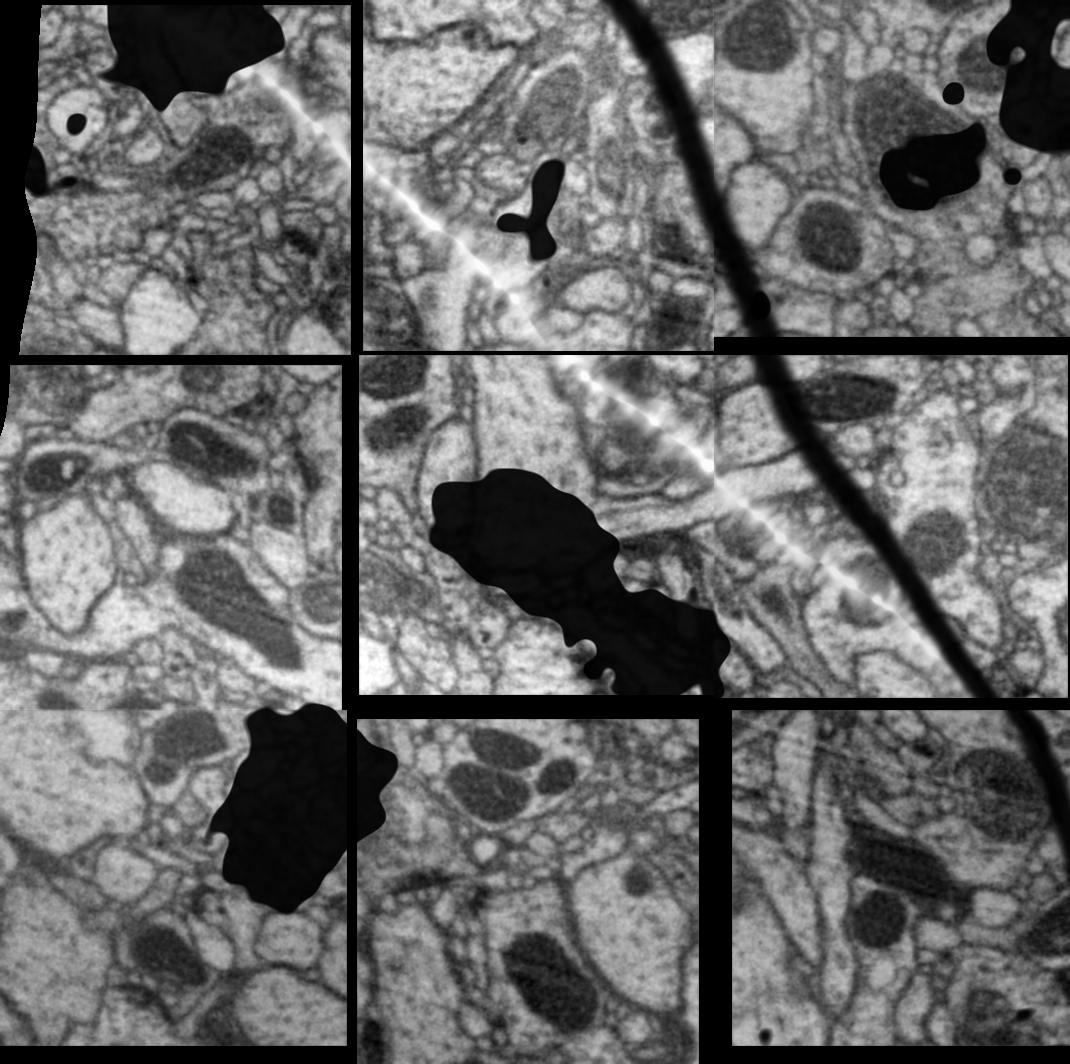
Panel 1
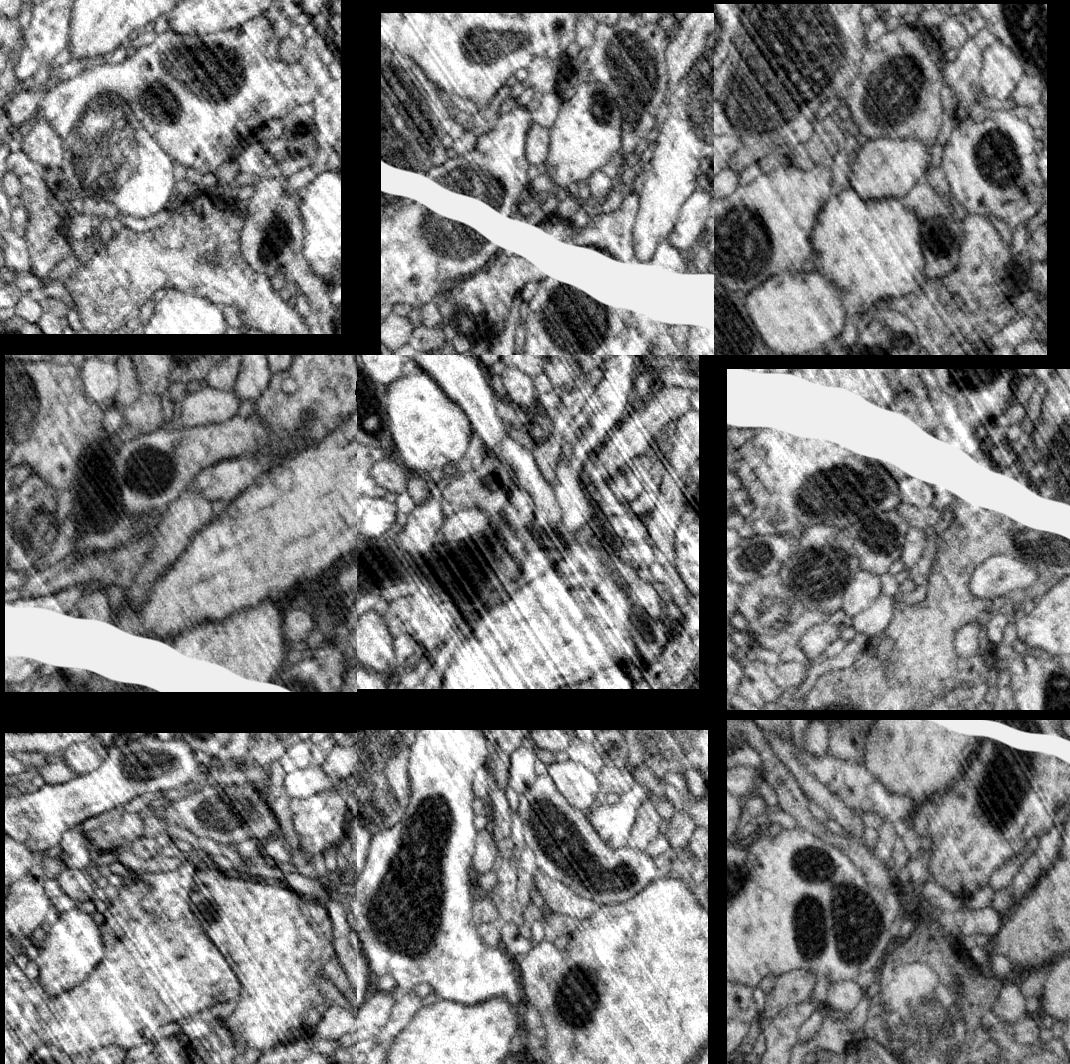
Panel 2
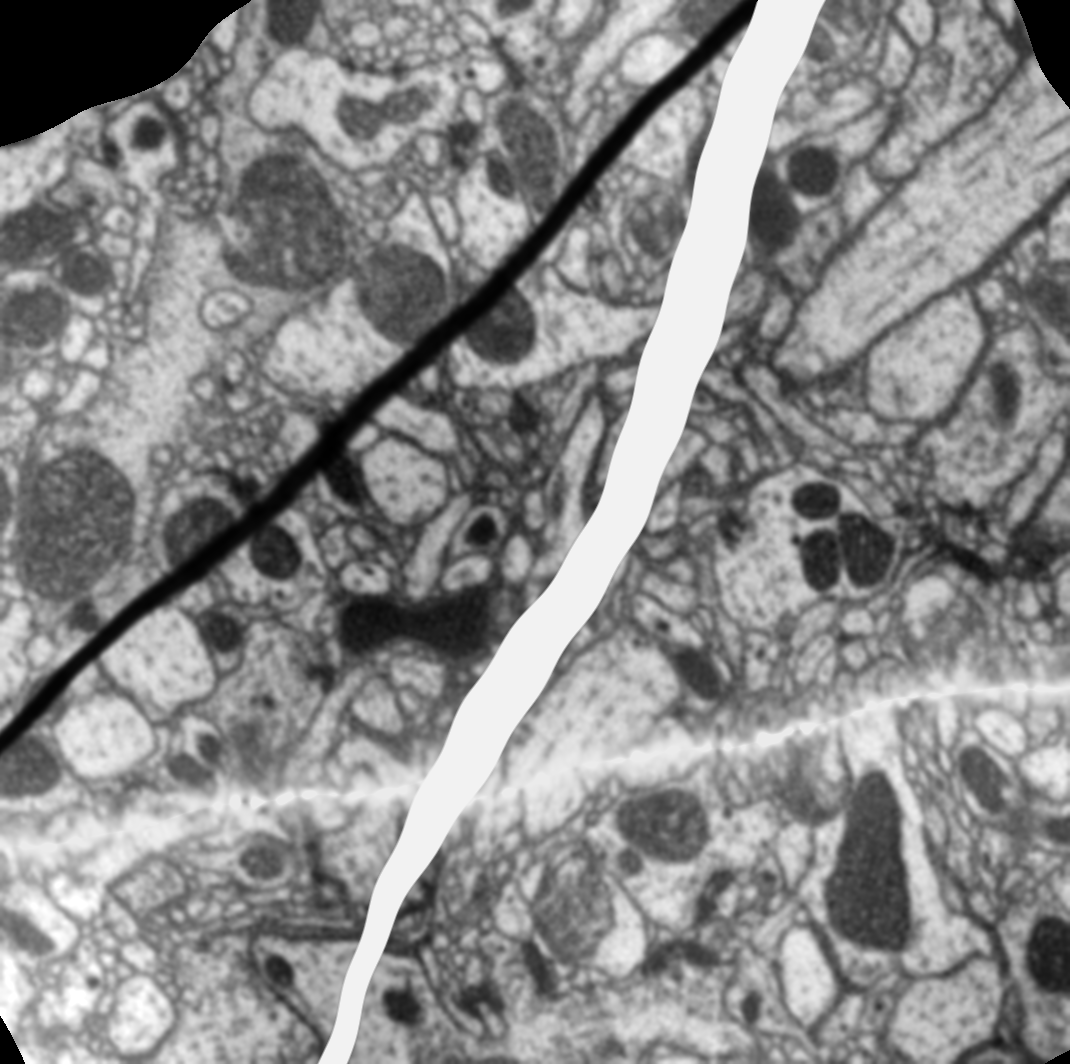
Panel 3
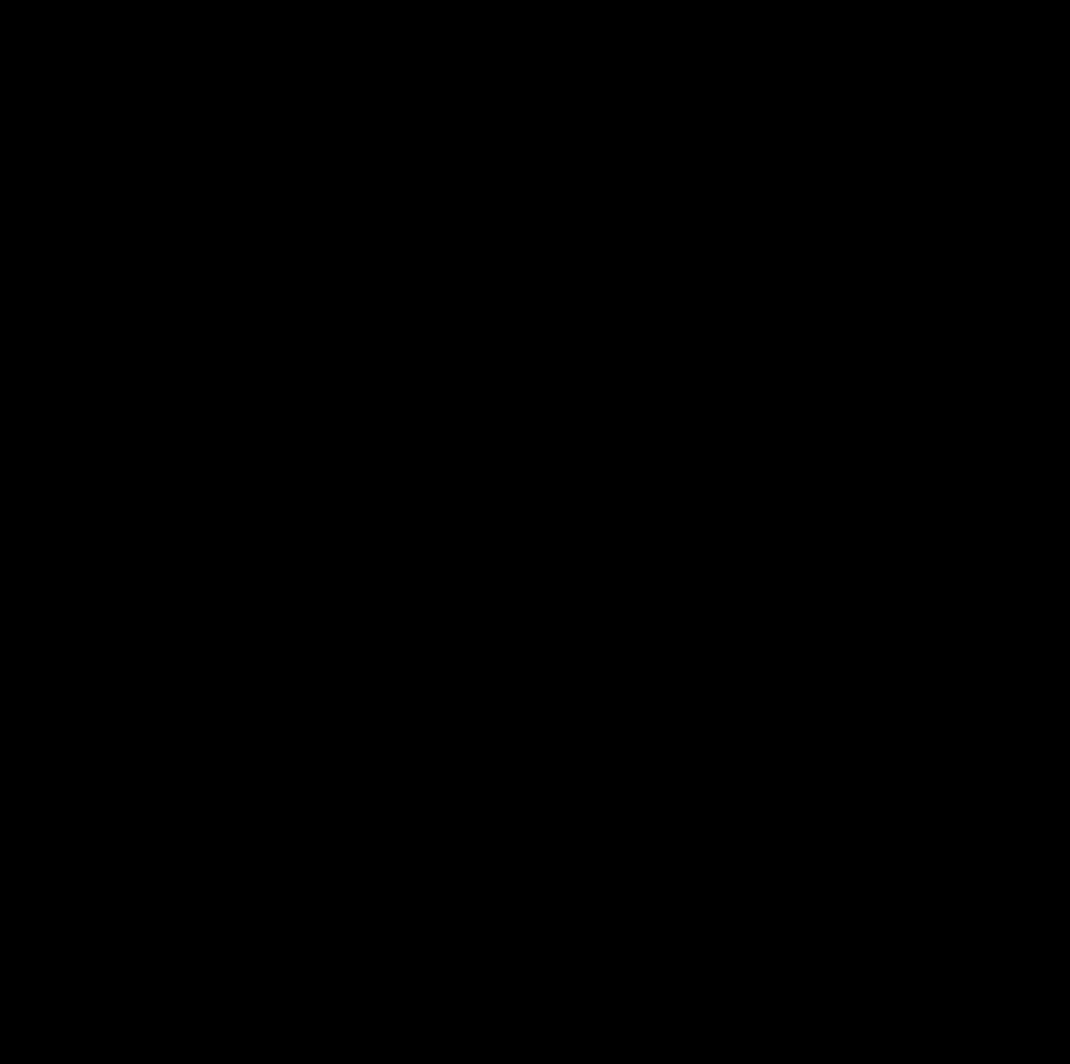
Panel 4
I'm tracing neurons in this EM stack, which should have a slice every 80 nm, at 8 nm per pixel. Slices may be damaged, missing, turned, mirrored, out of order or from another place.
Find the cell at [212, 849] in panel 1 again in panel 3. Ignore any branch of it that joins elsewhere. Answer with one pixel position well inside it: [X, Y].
[1048, 770]

